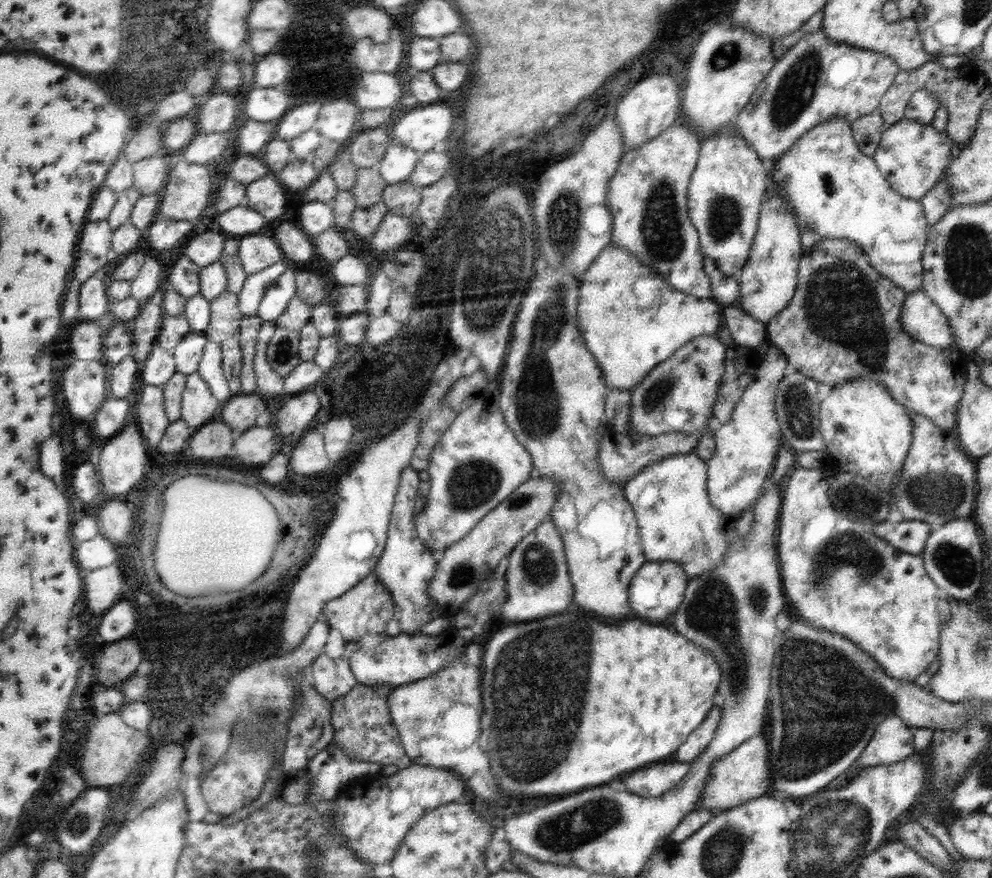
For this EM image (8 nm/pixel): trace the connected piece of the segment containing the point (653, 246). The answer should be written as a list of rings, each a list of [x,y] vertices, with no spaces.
[[[686,122],[669,126],[660,136],[644,143],[642,147],[626,151],[614,176],[608,181],[605,206],[614,217],[613,228],[609,233],[610,244],[631,252],[644,266],[653,268],[676,290],[699,299],[711,299],[711,282],[703,269],[704,254],[699,243],[699,234],[690,223],[687,207],[688,185],[700,156],[703,139]]]

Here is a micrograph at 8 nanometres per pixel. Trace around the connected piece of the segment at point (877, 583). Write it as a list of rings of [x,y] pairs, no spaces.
[[[828,463],[820,469],[804,469],[795,465],[781,494],[782,506],[775,545],[789,610],[808,625],[841,634],[855,642],[888,676],[914,683],[920,674],[927,672],[939,653],[941,626],[937,604],[941,593],[928,577],[923,560],[918,555],[907,554],[890,546],[862,522],[852,521],[831,505],[827,478],[833,470]]]

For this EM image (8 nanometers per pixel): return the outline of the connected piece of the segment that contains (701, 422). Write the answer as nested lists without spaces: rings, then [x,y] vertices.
[[[702,335],[681,346],[631,389],[630,436],[691,434],[708,426],[724,373],[727,346],[717,335]]]

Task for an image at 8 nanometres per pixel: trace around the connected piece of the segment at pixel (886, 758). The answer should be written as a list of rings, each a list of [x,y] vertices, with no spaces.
[[[892,715],[876,727],[876,732],[857,761],[865,767],[889,765],[904,760],[913,752],[910,727],[902,719]]]

